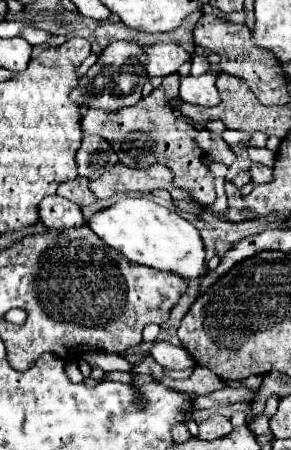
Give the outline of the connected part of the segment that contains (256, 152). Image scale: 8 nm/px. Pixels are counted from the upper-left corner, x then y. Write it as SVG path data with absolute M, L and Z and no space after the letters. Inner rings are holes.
M249 148L247 152L253 162L261 162L265 166L273 166L273 162L275 162L275 154L267 148Z

